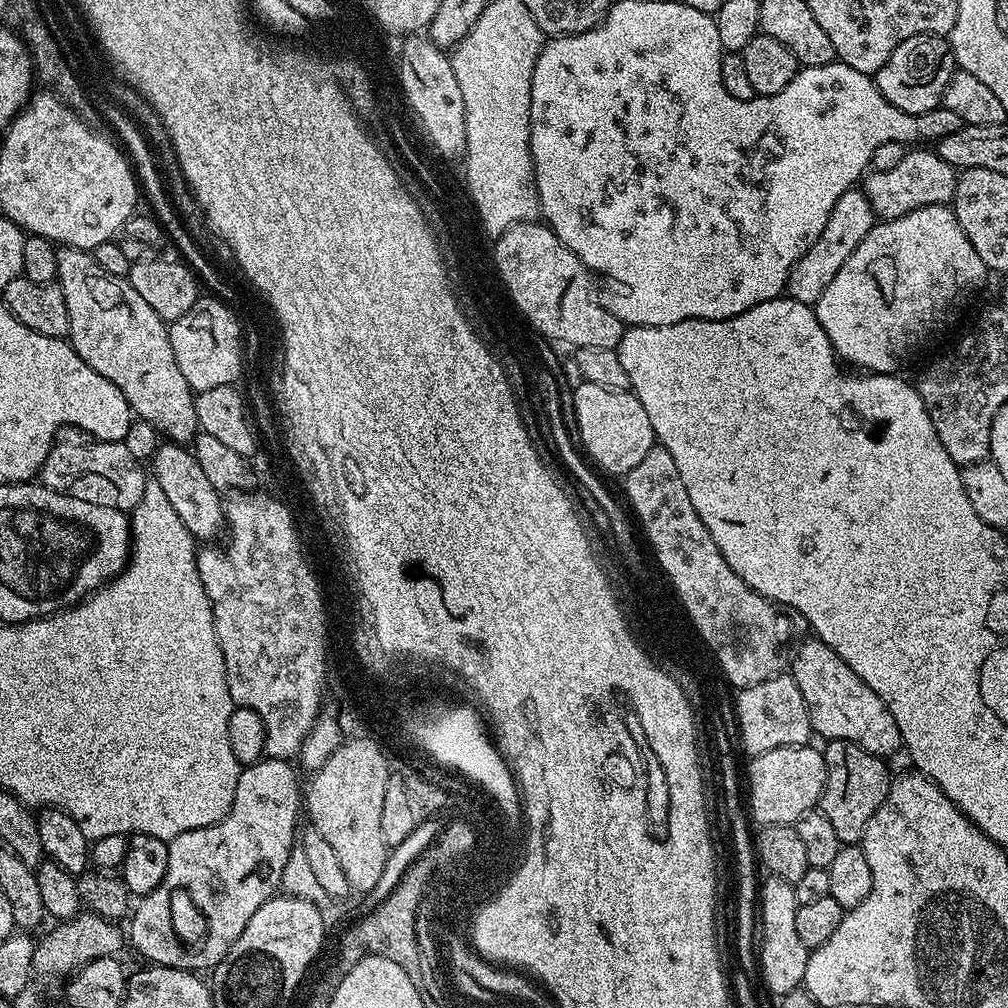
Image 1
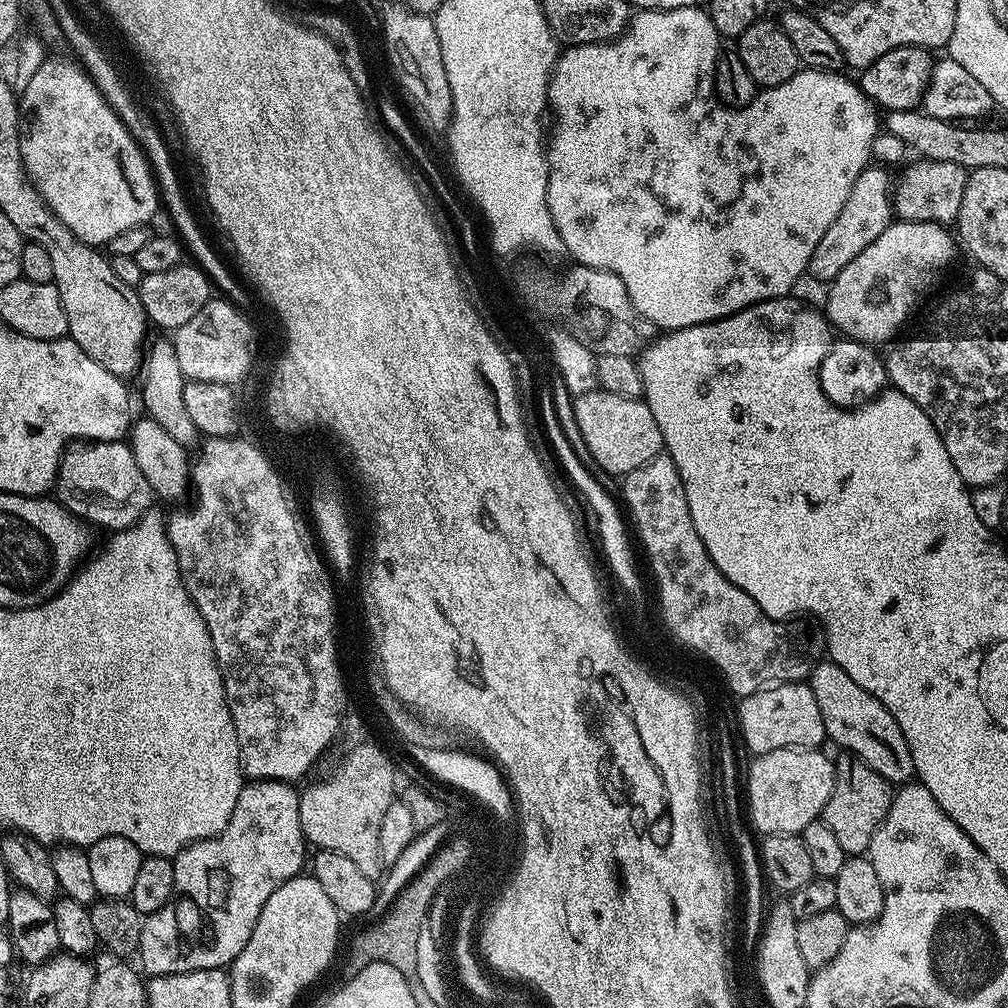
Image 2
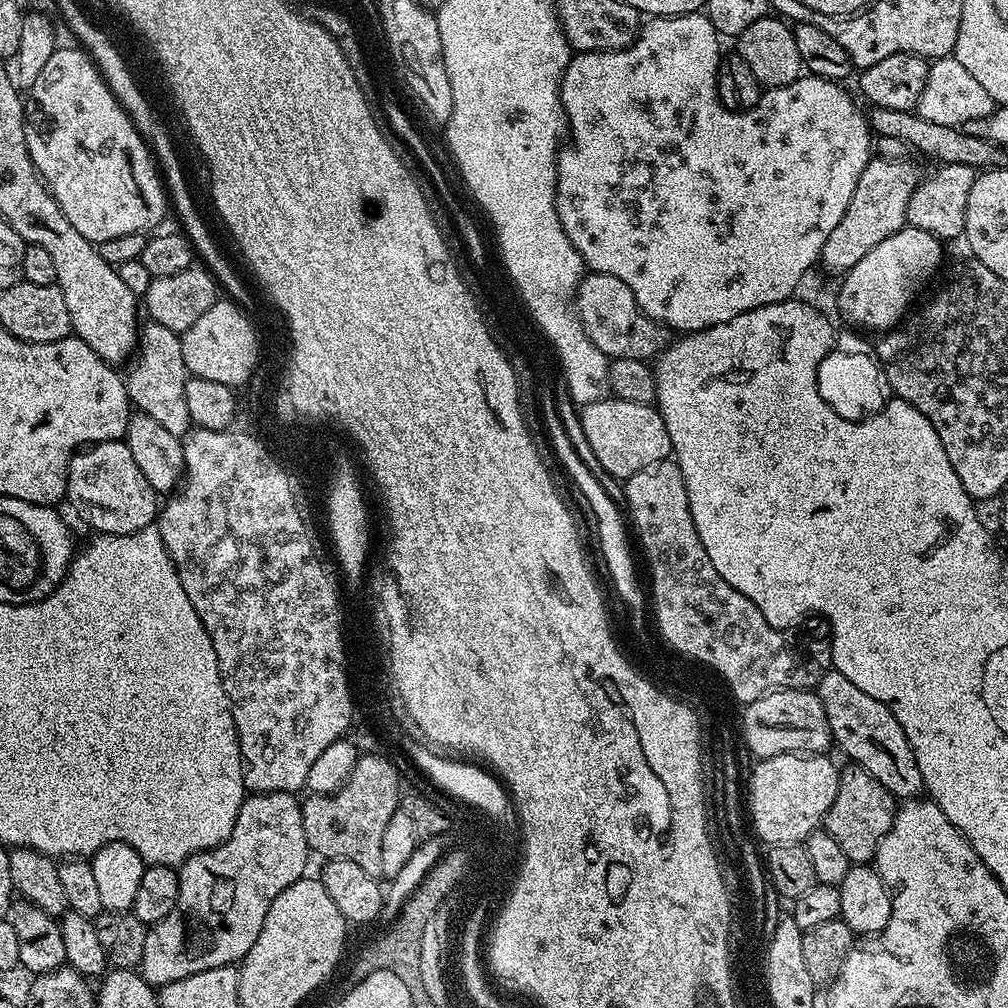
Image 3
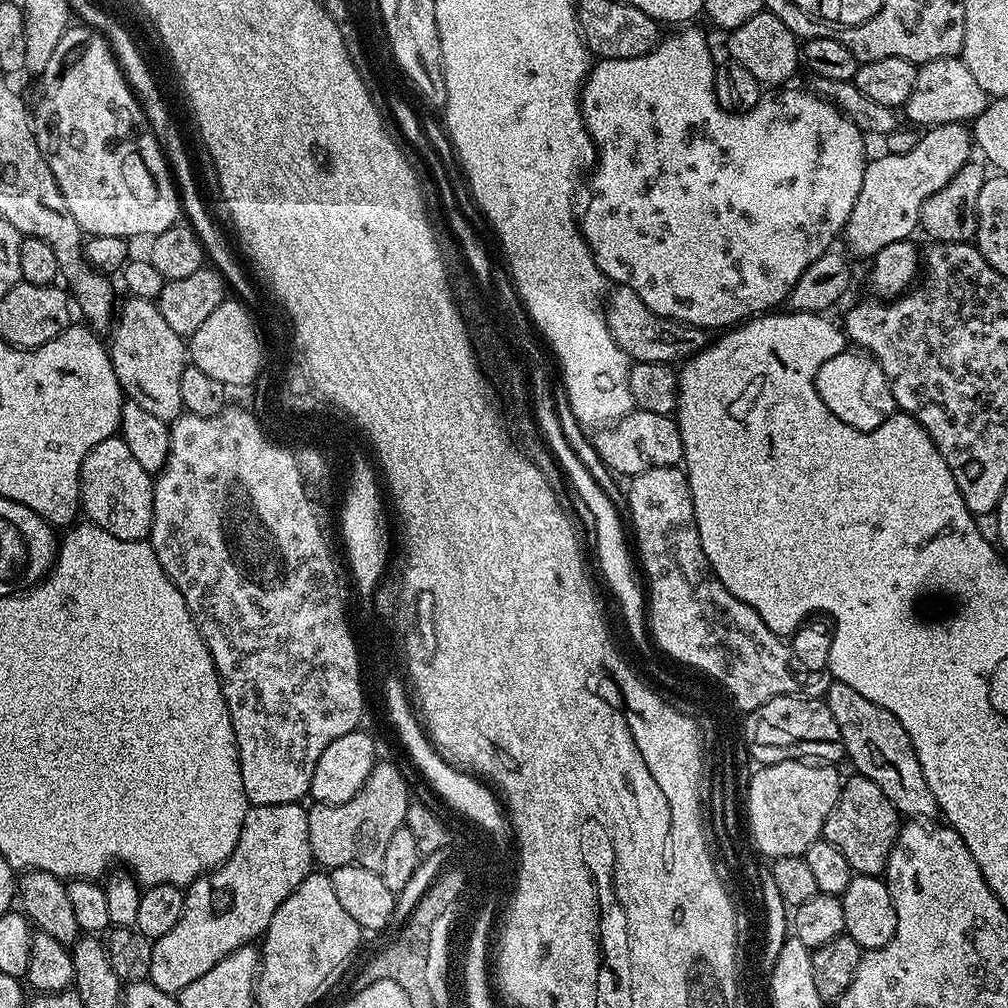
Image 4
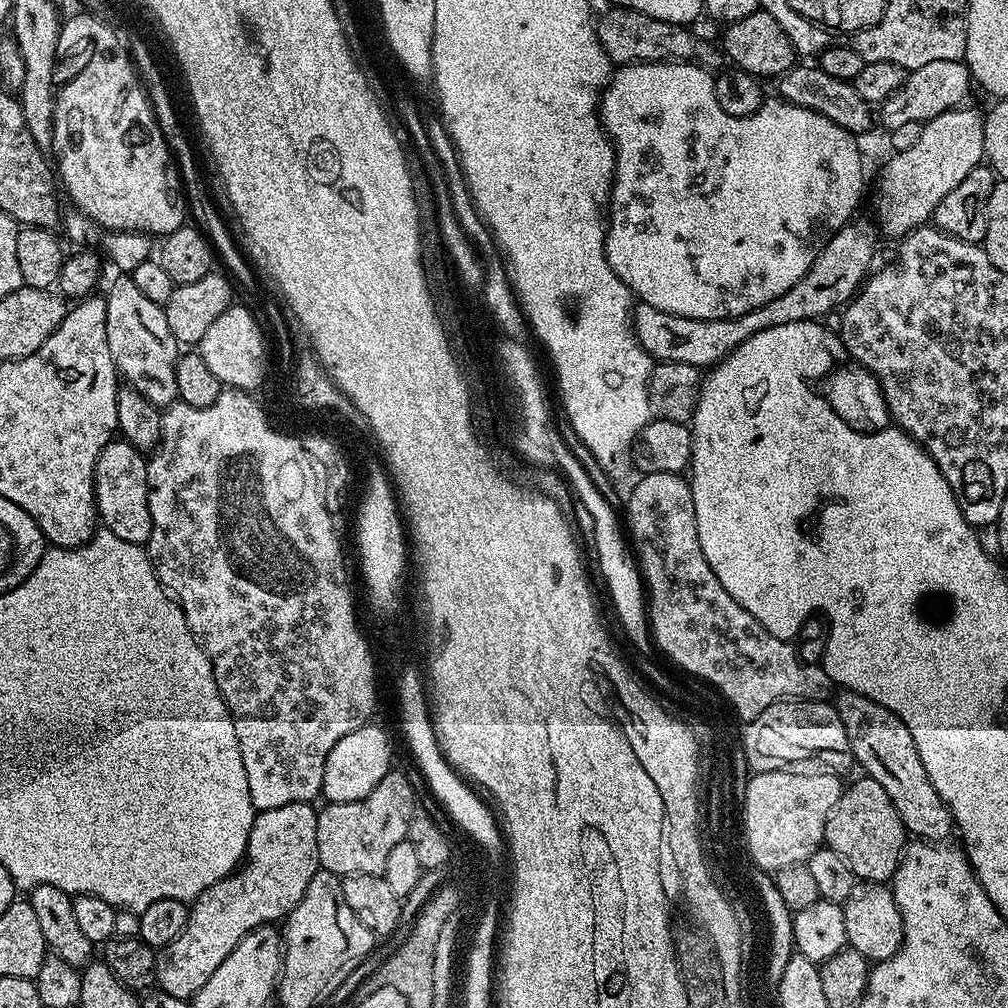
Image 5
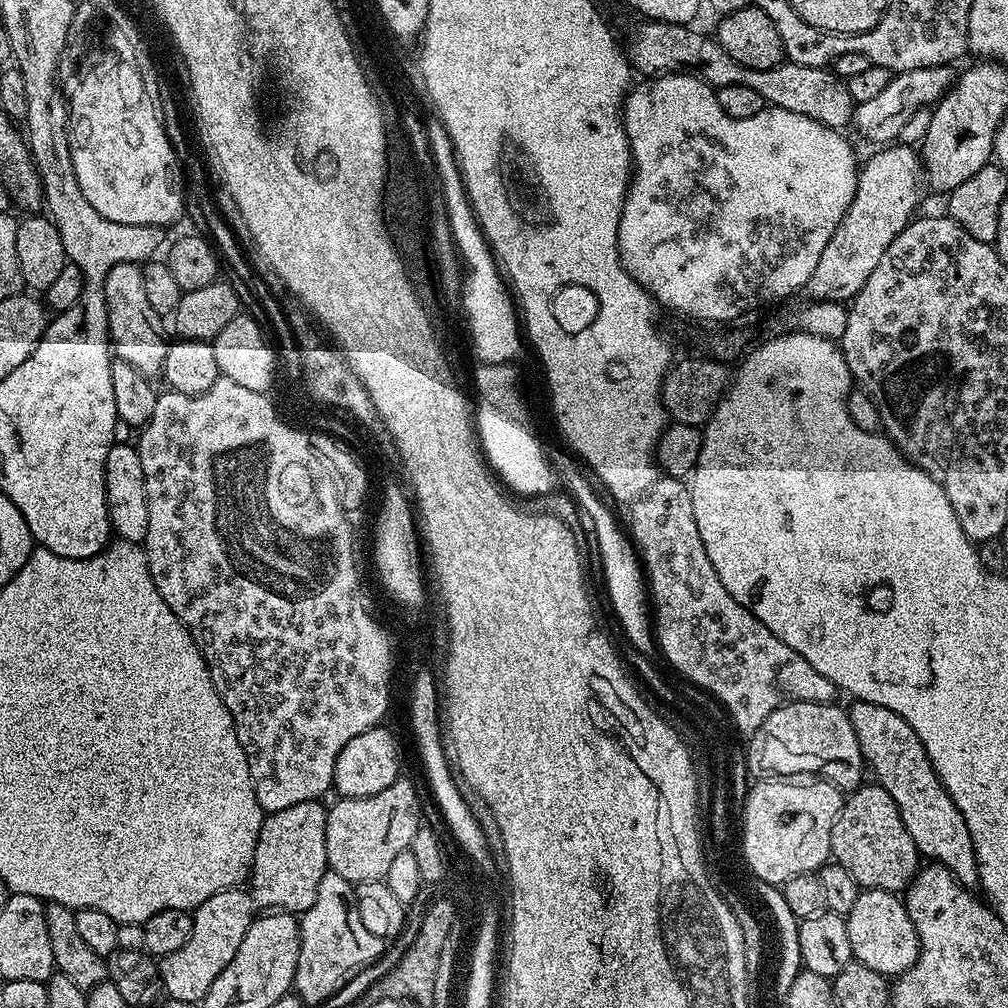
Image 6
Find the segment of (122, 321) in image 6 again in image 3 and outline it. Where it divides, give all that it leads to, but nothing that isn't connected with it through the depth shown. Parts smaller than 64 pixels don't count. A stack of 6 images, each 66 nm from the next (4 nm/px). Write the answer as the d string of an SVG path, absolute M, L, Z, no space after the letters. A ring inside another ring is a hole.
M149 321L141 327L138 334L137 351L134 364L128 376L126 372L125 387L128 390L129 401L143 415L154 418L160 426L165 427L170 434L184 437L191 429L189 407L186 405L185 382L188 371L185 359L182 358L182 348L179 333L167 330L161 324Z

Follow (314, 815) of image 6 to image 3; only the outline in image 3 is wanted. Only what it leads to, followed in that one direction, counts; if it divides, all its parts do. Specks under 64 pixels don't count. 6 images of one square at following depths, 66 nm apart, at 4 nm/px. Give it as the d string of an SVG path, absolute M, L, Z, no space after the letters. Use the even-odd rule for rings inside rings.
M258 792L245 795L242 806L238 810L238 818L234 822L234 830L230 830L230 838L226 838L226 842L222 842L217 848L209 848L206 852L195 852L189 860L179 865L180 885L178 886L178 894L180 895L180 902L178 910L166 914L166 918L162 918L157 924L151 925L146 934L146 950L142 950L142 962L138 969L146 983L153 986L163 986L175 980L186 978L190 974L198 974L202 970L227 968L239 965L243 961L245 954L250 950L250 946L254 946L254 942L258 942L262 922L266 922L266 914L270 914L270 906L274 902L274 898L278 898L278 894L282 894L282 890L286 890L286 886L298 882L305 875L304 867L308 864L310 849L306 842L306 830L302 826L302 804L299 799L297 801L296 799L297 797L291 792Z

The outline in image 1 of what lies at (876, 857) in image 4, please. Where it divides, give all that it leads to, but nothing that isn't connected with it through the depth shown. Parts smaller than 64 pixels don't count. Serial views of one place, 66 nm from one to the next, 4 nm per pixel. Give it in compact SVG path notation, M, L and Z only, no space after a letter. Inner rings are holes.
M830 740L823 745L826 762L826 782L824 793L820 795L819 811L830 818L830 823L838 833L841 845L860 844L864 839L864 828L874 818L878 806L886 798L893 777L888 776L888 768L881 757L870 754L862 746L845 740Z

